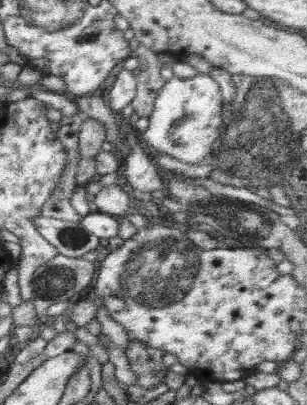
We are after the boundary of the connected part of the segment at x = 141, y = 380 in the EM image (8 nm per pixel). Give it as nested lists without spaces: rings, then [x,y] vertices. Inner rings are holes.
[[[131,338],[129,341],[129,349],[124,351],[129,358],[129,365],[133,369],[133,374],[137,376],[137,384],[147,388],[153,388],[159,384],[157,374],[163,370],[161,361],[166,354],[157,349],[151,349],[147,345],[141,344],[141,341]]]

